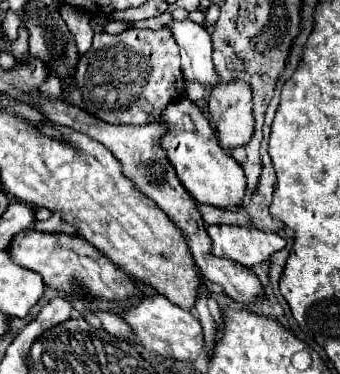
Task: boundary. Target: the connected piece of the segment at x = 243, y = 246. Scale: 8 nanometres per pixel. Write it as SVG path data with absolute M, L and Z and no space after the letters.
M207 226L207 234L213 238L215 256L235 260L247 268L269 260L277 250L285 248L285 240L279 234L243 226Z

